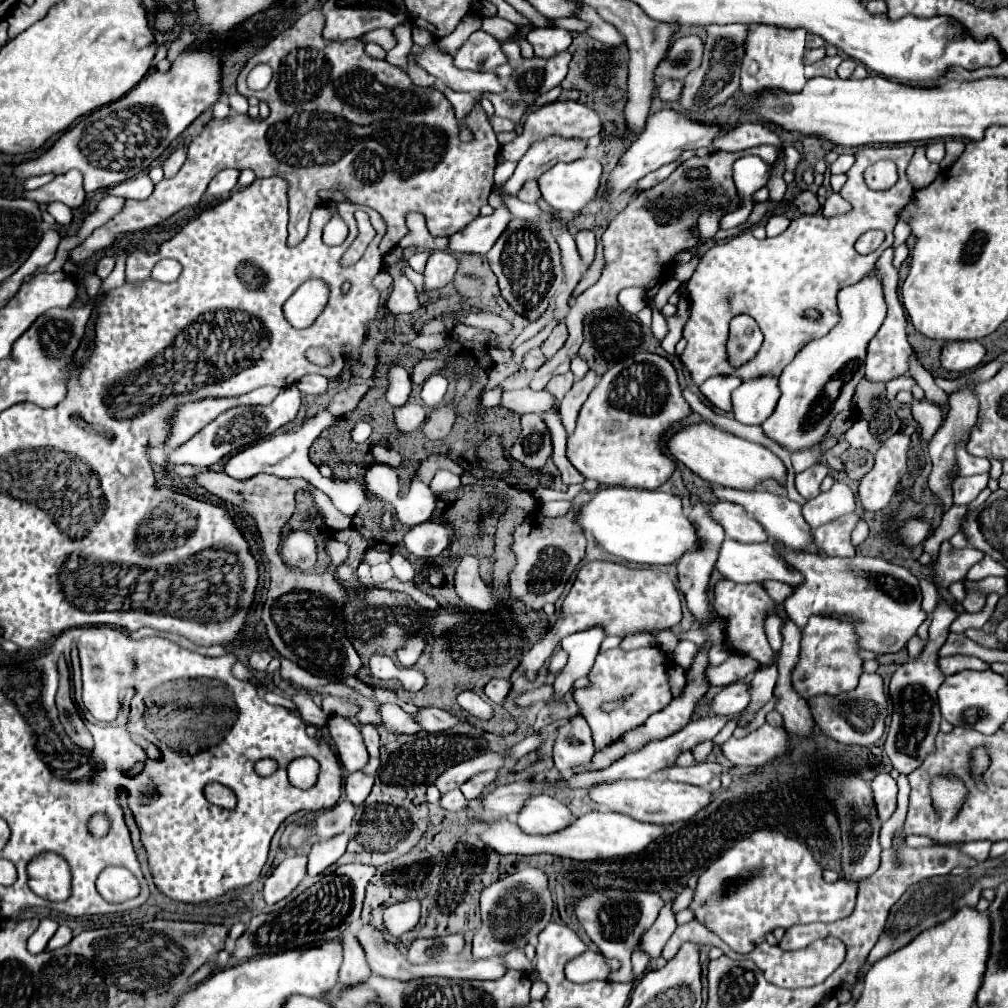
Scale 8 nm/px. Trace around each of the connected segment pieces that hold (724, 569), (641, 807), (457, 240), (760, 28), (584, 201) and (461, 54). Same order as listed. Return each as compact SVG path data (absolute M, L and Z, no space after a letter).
M723 540L715 568L723 574L723 578L733 580L733 582L743 582L743 584L763 582L763 580L779 580L779 582L787 582L787 584L795 586L801 582L801 574L795 568L791 568L789 564L785 564L781 554L777 554L775 548L769 546L769 542L743 544L737 540Z
M643 778L643 780L613 780L613 782L595 784L593 788L589 788L589 798L603 808L629 814L641 822L673 824L677 820L689 820L689 816L705 808L705 804L709 804L711 800L711 792L693 784L681 784L681 782L671 782L671 780L659 782L659 780Z
M507 206L495 208L489 216L479 216L473 224L465 226L461 232L449 236L449 252L463 252L463 254L487 254L497 236L501 236L511 222L511 212Z
M751 24L745 40L745 56L741 64L741 90L751 96L765 88L781 88L789 92L801 92L805 86L803 76L803 54L805 54L805 36L803 28L779 28L771 24Z
M579 158L575 162L555 164L551 170L547 170L537 180L537 184L539 184L543 200L551 208L555 208L559 212L565 212L565 214L575 214L575 212L581 212L597 196L601 172L603 172L603 168L601 168L601 162L597 158Z
M483 30L473 32L467 42L455 52L455 64L459 64L459 68L463 70L491 72L505 62L507 58L501 52L501 42L497 42L491 34Z

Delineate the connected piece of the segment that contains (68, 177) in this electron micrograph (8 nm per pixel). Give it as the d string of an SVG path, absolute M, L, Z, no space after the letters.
M71 170L67 174L55 176L53 182L45 184L39 190L24 192L22 198L35 200L35 202L63 202L69 208L79 208L85 202L85 190L83 190L83 178L81 172Z

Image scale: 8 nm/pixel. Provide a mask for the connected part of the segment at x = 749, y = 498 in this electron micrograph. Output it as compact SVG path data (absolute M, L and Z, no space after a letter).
M711 486L711 488L719 500L743 506L745 512L749 516L753 516L773 540L785 544L791 550L809 550L811 548L813 530L809 528L809 524L805 524L805 520L801 516L801 506L797 502L789 500L787 496L773 496L765 490L735 490L735 488L723 488L723 486Z

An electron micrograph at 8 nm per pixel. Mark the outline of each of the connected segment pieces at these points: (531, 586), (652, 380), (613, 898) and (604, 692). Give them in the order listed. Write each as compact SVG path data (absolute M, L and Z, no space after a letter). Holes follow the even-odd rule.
M537 508L513 532L511 550L517 562L509 572L507 586L511 600L523 602L527 610L539 610L547 602L557 602L565 590L567 580L585 556L585 534L573 528L573 516L573 508L565 516L557 518L549 518L541 512L541 508Z
M639 352L609 368L585 400L577 428L567 442L569 462L585 478L593 478L603 486L657 490L675 470L675 464L659 446L661 436L671 424L685 418L689 410L671 362L657 354Z
M621 888L591 890L573 902L573 912L575 912L579 924L585 928L587 936L597 944L601 954L605 958L617 958L621 962L621 968L611 972L607 980L625 982L625 980L633 978L631 954L637 948L637 942L641 940L641 936L653 926L657 912L661 908L663 908L663 900L659 898L659 894L633 892L633 890L621 890Z
M619 648L597 654L597 660L587 674L589 684L585 688L573 690L573 700L579 706L579 712L591 726L595 748L601 750L609 746L613 740L623 736L623 732L641 726L653 712L663 710L671 702L671 686L669 686L669 656L657 648L639 648L631 652L623 652ZM611 696L625 696L619 708L609 712L603 710L605 702L611 702Z

